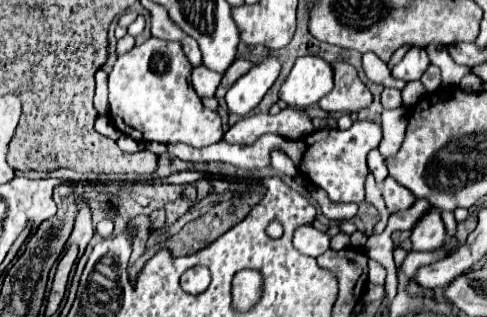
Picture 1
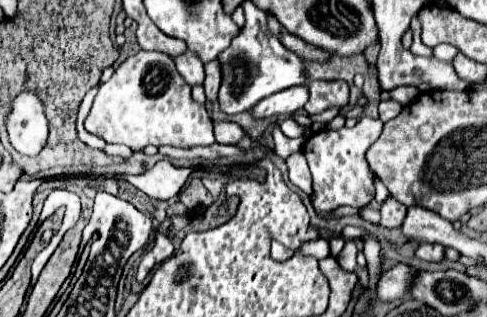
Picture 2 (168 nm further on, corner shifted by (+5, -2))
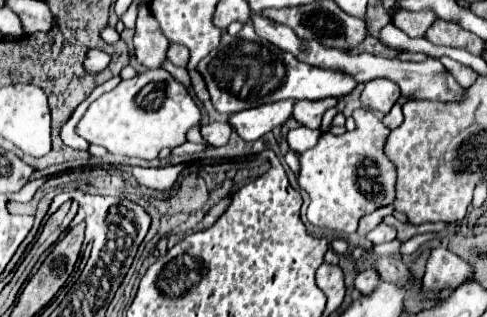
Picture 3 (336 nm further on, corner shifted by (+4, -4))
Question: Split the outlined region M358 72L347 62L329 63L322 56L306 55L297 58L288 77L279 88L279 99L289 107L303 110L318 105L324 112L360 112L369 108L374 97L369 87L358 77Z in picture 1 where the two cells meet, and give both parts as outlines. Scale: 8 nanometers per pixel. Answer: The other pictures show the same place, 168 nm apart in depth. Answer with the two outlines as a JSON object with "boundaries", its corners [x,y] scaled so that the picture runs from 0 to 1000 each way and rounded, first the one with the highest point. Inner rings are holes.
{"boundaries":[[[[618,177],[579,259],[573,312],[593,338],[622,347],[630,334],[651,331],[659,309],[678,293],[684,268],[682,199],[661,177]]],[[[713,196],[682,199],[686,268],[678,293],[657,312],[651,331],[665,353],[739,353],[758,341],[768,306],[758,274],[735,243],[735,227]]]]}

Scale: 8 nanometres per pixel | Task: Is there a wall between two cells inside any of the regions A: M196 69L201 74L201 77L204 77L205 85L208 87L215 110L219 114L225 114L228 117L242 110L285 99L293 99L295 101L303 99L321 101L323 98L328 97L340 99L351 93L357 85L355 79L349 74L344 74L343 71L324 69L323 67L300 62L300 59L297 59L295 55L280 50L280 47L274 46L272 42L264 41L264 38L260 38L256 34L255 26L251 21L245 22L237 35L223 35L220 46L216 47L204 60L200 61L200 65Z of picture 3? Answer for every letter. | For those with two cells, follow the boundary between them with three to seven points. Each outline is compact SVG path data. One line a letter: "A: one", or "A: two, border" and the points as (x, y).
A: one

